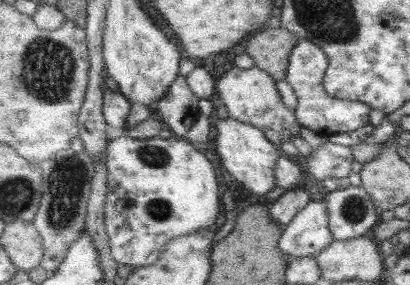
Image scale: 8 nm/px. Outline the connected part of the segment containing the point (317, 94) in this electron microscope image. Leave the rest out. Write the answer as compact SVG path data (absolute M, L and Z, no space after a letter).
M299 38L299 43L292 50L291 63L287 71L287 81L294 88L299 103L295 112L299 122L304 127L312 129L323 136L331 136L336 133L348 133L366 127L370 123L372 106L364 102L345 100L344 98L332 97L324 87L324 76L331 64L331 58L316 42Z

